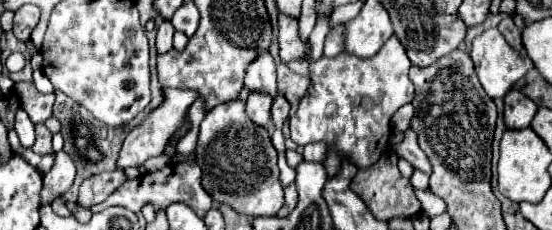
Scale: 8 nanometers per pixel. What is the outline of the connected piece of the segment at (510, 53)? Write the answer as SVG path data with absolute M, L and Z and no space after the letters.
M489 28L485 30L483 34L479 34L475 40L473 40L473 48L471 48L471 58L473 58L473 64L475 64L475 72L479 76L479 82L483 84L485 92L491 96L491 98L503 98L511 86L521 80L531 68L533 68L533 62L527 54L523 52L517 52L513 50L505 38L501 36L501 32L497 28Z

